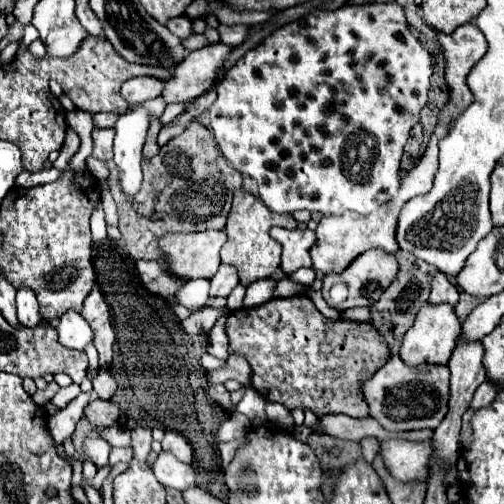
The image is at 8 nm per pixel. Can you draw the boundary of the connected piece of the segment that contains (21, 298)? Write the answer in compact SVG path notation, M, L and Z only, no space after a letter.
M21 286L17 288L17 318L23 326L37 326L43 318L39 316L37 298L31 288Z

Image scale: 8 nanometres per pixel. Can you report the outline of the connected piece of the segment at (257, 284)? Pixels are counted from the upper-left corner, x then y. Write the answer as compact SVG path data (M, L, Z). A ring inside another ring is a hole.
M271 278L255 280L253 284L249 284L247 286L247 294L245 294L245 308L259 306L261 302L271 300L273 298L273 294L271 294L273 286L275 286L275 280L271 280Z

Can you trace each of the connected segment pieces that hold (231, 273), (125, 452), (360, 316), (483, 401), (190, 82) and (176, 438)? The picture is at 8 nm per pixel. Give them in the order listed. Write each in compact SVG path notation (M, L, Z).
M221 264L219 272L211 278L211 296L229 296L231 290L239 284L239 276L237 270L233 270L233 266Z
M111 448L109 464L115 466L119 462L131 462L131 458L133 458L133 450L131 448Z
M349 308L341 312L343 320L369 320L369 308Z
M491 380L483 382L483 384L477 388L475 396L473 396L473 402L471 402L473 410L479 410L479 408L483 408L483 406L489 406L489 404L493 402L493 398L497 396L499 390L501 390L501 384L495 384L495 382L491 382Z
M217 42L189 52L189 58L185 58L185 62L173 72L173 78L165 82L165 102L189 102L213 88L231 50L231 46Z
M165 432L165 438L163 438L163 450L165 452L171 452L177 460L185 462L185 464L191 464L191 458L193 458L193 450L189 446L189 442L177 434L177 432Z

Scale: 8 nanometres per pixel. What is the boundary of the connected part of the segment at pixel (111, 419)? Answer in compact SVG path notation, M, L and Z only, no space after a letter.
M95 399L84 409L84 414L93 426L110 427L119 417L119 408L110 400Z

